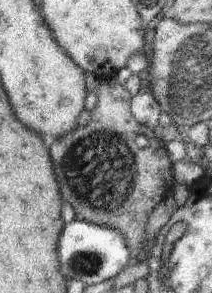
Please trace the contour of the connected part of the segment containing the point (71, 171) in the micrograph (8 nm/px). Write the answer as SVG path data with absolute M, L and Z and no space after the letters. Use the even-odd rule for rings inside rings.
M116 79L100 80L91 121L85 128L77 128L69 136L55 140L51 146L51 158L59 190L65 194L65 202L73 206L75 216L79 218L81 210L81 220L119 230L127 240L131 252L129 265L133 266L139 263L147 234L145 226L151 213L172 193L176 181L171 174L173 163L165 144L157 139L154 130L135 120L131 112L130 93ZM140 134L149 139L147 148L139 148L135 143Z

